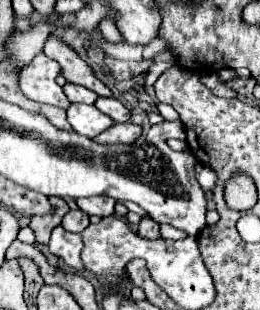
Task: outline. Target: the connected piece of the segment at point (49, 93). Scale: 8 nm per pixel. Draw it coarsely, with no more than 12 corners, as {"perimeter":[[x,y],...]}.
{"perimeter":[[45,53],[33,69],[17,73],[19,89],[31,101],[67,109],[71,103],[55,83],[59,63]]}

